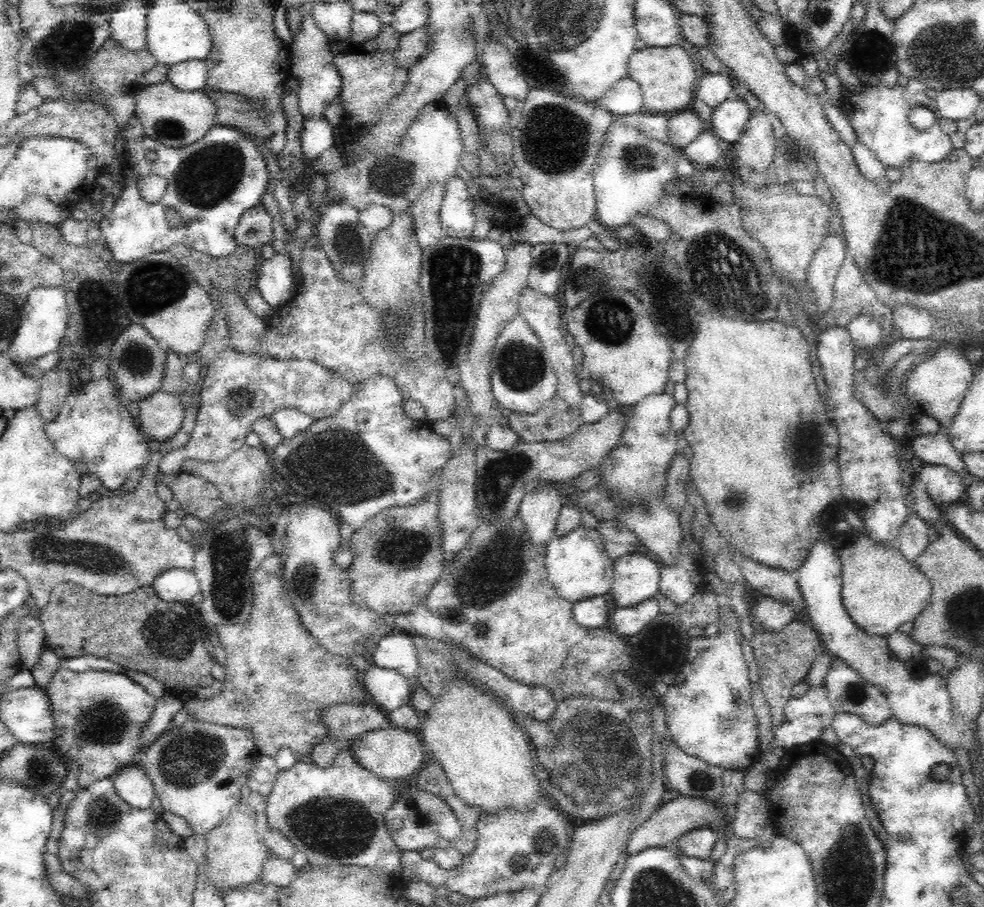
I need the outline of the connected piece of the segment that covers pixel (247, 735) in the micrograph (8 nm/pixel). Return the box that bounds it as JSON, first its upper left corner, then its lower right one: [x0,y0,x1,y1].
[134,716,260,836]

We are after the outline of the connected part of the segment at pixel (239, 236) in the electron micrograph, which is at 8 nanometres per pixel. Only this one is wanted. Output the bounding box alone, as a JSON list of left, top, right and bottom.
[235,202,273,248]

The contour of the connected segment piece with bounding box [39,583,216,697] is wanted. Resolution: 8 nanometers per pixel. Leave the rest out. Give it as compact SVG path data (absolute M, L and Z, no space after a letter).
M58 583L49 594L48 604L39 610L39 619L45 630L46 648L53 650L63 661L84 654L114 660L128 670L138 670L154 676L166 686L168 692L176 696L191 694L192 688L199 686L200 678L208 676L216 662L214 655L206 651L202 634L184 604L160 600L153 586L139 588L127 595L104 596L74 583Z

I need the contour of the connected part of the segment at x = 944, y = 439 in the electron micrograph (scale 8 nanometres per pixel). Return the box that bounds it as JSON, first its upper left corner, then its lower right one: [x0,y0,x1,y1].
[911,431,966,476]

